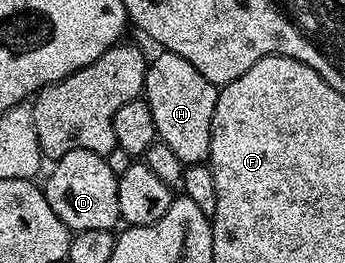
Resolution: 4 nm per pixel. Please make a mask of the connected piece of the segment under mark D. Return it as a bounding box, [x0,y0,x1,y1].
[42,150,121,231]

